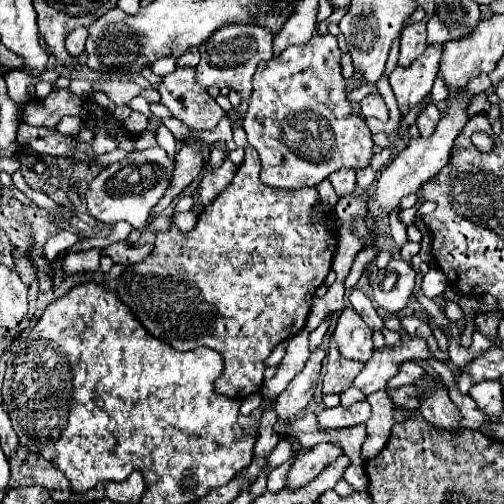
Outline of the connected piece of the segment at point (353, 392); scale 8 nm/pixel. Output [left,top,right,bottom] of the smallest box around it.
[340,387,366,405]

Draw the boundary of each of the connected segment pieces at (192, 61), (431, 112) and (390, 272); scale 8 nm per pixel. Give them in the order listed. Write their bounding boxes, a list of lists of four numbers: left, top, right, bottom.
[[177,47,199,67],[415,103,441,137],[371,259,415,313]]

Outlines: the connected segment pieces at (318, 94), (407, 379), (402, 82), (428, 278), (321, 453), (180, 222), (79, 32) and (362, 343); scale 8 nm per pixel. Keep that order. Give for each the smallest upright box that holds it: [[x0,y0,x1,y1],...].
[[243,35,373,191],[387,361,425,389],[389,45,443,113],[421,267,447,299],[285,443,341,489],[175,211,197,233],[65,27,87,59],[333,309,373,361]]

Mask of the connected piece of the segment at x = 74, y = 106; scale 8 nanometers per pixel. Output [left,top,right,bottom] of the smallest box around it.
[23,89,83,127]

